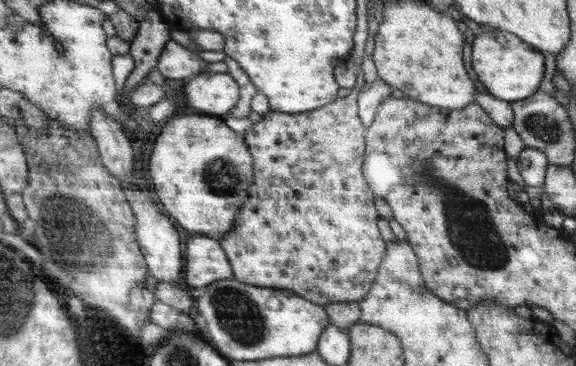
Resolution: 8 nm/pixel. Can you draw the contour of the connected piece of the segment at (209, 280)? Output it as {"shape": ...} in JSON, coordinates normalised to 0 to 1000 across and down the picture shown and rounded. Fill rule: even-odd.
{"shape":[[[333,645],[323,661],[319,765],[337,787],[359,784],[378,765],[408,760],[401,713],[373,648]]]}

